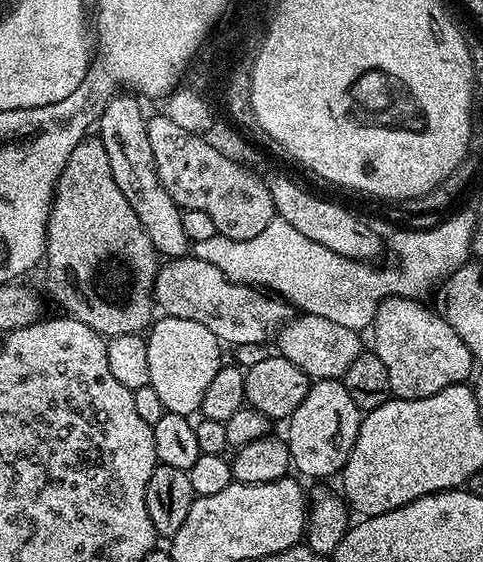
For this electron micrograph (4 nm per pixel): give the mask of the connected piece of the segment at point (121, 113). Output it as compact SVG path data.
M127 92L108 97L97 120L97 137L105 144L109 168L113 172L113 180L117 180L117 188L121 188L121 192L125 192L125 200L133 204L133 212L137 212L137 220L141 220L141 228L145 228L153 248L164 259L182 258L189 250L185 228L181 228L183 210L169 196L169 192L165 192L157 176L153 147L147 135L147 118L138 101L138 97Z

